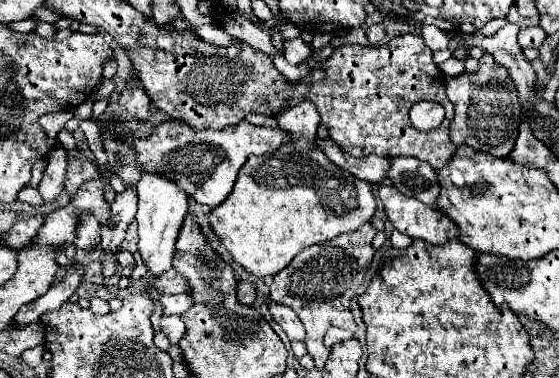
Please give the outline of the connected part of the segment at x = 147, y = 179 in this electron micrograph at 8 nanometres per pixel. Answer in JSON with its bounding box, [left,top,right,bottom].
[137,173,189,277]

